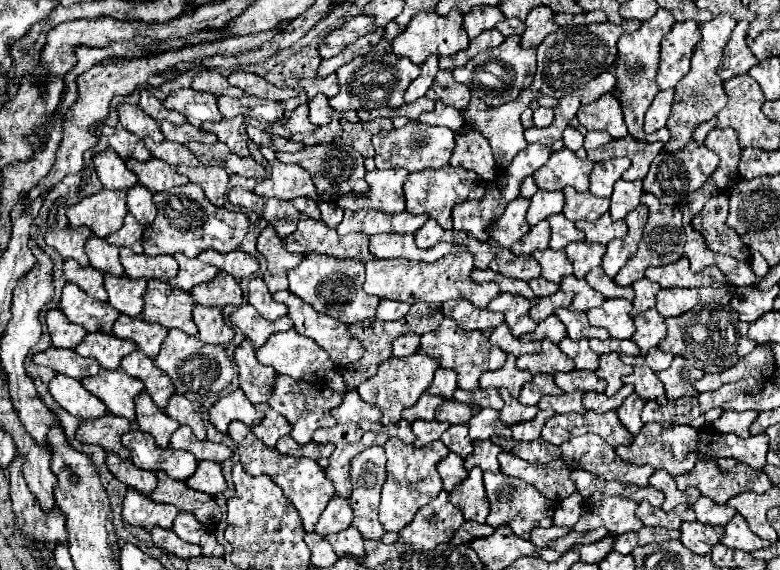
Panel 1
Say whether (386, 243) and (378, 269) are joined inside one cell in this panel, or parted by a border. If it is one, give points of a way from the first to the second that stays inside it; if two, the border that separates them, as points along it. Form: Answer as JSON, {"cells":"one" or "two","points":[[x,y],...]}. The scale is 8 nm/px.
{"cells":"two","points":[[374,259],[405,258],[411,261],[434,263],[446,254],[466,252]]}

